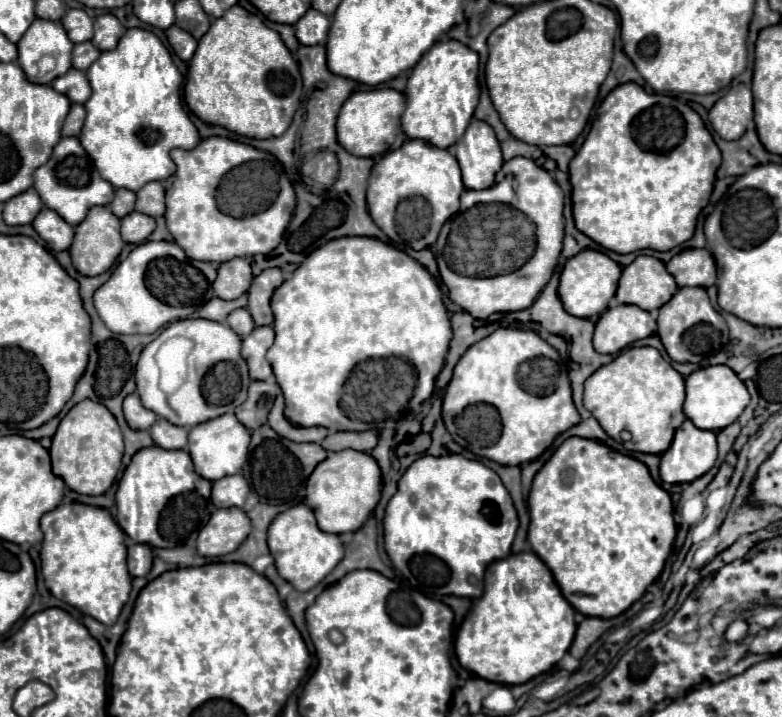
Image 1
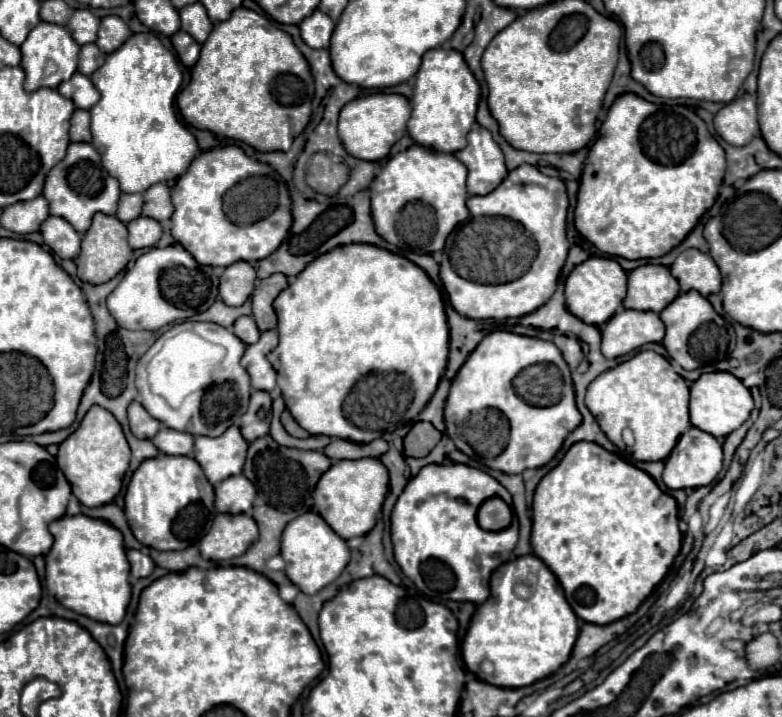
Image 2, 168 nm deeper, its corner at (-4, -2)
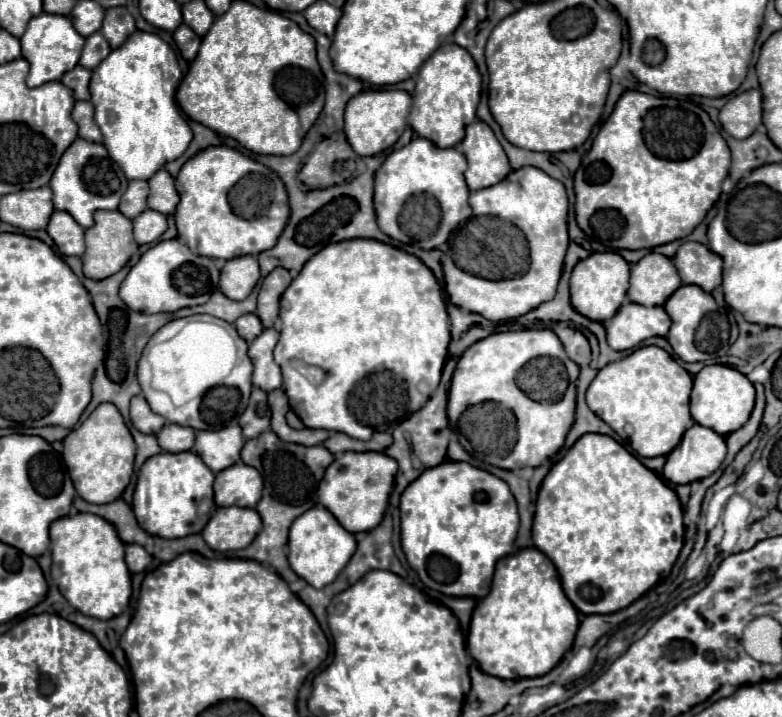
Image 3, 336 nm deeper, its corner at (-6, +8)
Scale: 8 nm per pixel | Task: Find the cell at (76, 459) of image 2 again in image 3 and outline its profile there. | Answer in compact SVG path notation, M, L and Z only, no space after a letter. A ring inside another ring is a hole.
M106 402L100 404L78 428L64 438L62 458L68 466L68 474L78 496L92 504L104 504L120 498L124 488L130 484L134 472L134 454L136 446L132 434L128 432L116 406Z

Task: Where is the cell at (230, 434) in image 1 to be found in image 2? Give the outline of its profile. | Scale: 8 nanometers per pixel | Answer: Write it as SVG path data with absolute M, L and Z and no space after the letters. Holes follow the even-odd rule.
M230 426L218 438L210 438L210 436L196 436L194 438L194 460L202 466L204 476L208 478L210 484L218 484L218 482L226 480L228 476L242 474L242 466L244 466L244 460L246 460L246 450L248 450L248 442L242 440L242 434L238 432L236 426Z

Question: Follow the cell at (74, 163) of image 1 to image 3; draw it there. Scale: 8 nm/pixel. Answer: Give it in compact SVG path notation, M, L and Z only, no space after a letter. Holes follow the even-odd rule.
M76 138L72 146L60 158L60 164L50 180L54 192L54 208L64 210L80 222L80 226L92 226L92 216L96 210L116 210L120 198L128 186L128 180L122 168L108 156L104 144L94 144L82 138Z

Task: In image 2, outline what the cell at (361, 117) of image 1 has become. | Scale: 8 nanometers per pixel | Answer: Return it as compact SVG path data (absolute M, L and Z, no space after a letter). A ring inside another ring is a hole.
M366 94L348 102L338 120L338 134L346 152L360 160L382 160L390 154L390 148L406 134L406 122L410 118L410 102L400 94Z

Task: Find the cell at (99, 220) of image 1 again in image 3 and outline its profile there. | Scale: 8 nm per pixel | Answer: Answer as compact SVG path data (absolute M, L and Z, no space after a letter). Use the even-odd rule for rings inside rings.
M98 210L94 214L94 226L86 230L86 252L82 256L84 276L92 280L104 280L116 274L122 266L126 266L126 262L132 258L136 250L138 250L138 244L134 242L134 236L132 236L132 220L120 212Z

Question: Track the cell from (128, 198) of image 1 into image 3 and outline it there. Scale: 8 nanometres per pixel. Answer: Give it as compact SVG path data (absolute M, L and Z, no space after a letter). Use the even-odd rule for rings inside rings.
M132 180L128 184L128 190L122 196L120 212L126 218L136 218L146 210L146 198L148 198L148 182L146 180Z

